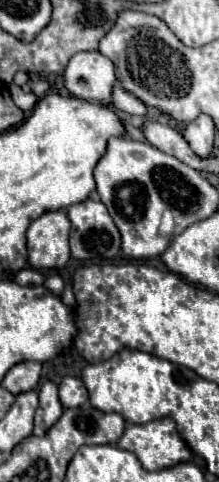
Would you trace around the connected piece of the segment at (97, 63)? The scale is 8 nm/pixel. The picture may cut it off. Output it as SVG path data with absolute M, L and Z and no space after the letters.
M100 51L76 53L64 71L64 85L70 95L112 103L112 87L116 83L114 63Z

